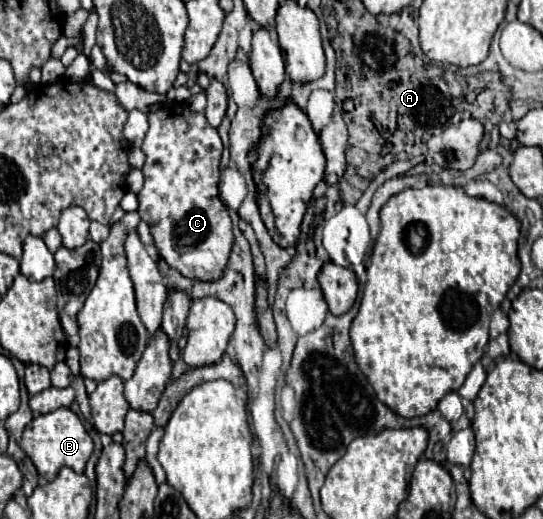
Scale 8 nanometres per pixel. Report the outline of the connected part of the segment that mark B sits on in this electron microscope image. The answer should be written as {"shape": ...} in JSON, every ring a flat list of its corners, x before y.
{"shape":[[66,407,46,415,36,415,32,423,24,429,20,445,26,451,26,455,32,459,34,467,38,469,38,475,44,477,46,481,52,481,62,467,70,467,76,473,84,473,86,461,90,459,94,447,80,417]]}

